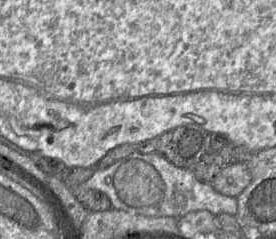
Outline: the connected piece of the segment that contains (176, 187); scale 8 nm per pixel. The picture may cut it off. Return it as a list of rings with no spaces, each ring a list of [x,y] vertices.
[[[135,152],[105,169],[95,169],[84,186],[104,193],[112,208],[132,214],[173,218],[198,210],[207,210],[214,215],[237,214],[237,197],[221,194],[212,184],[199,181],[191,169],[176,167],[157,152]]]

